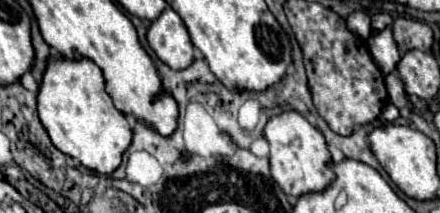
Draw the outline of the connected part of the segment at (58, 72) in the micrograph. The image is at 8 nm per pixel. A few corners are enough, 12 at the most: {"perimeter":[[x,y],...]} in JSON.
{"perimeter":[[50,56],[38,114],[52,144],[112,174],[130,124],[88,58]]}

